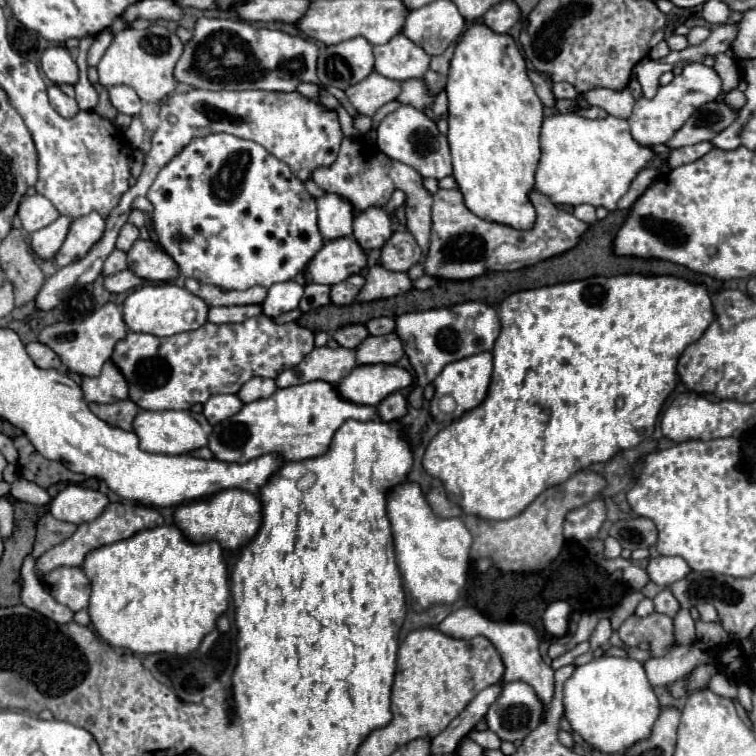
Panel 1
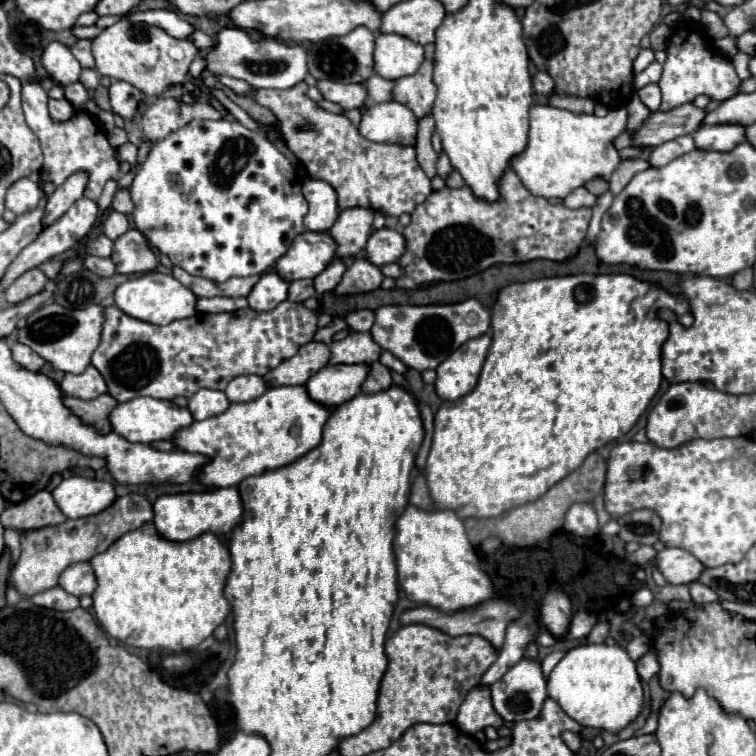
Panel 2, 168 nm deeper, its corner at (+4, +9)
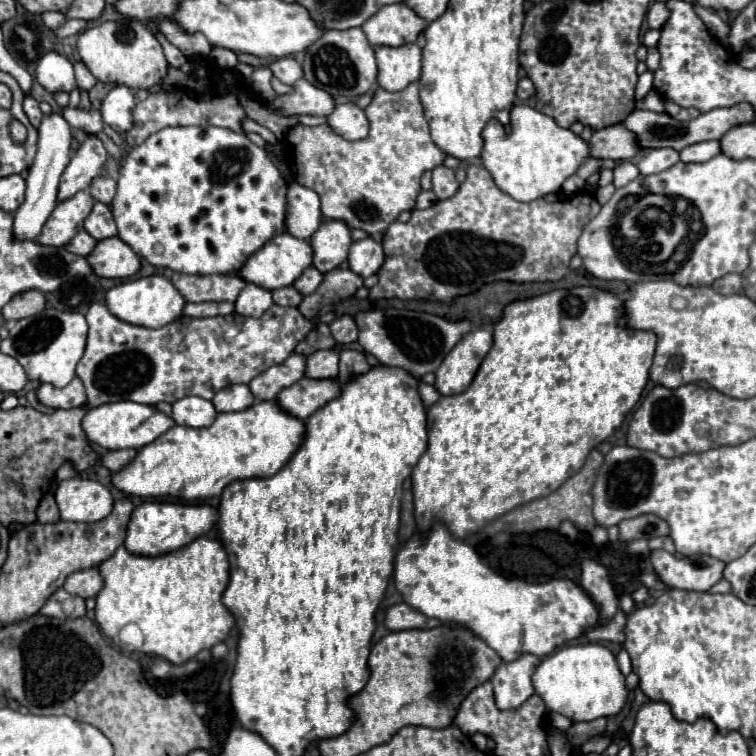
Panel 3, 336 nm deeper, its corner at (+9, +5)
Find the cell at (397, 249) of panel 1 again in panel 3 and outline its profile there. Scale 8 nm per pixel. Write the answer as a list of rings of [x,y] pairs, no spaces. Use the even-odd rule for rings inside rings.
[[[364,238],[350,246],[348,266],[354,274],[368,278],[368,276],[376,274],[382,264],[384,264],[384,250],[382,250],[380,242],[372,240],[372,238]]]

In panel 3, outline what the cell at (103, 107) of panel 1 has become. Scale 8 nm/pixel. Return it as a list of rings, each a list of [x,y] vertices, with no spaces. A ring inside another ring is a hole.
[[[96,82],[96,86],[90,90],[90,102],[92,102],[92,108],[98,110],[100,108],[100,102],[104,100],[104,96],[110,92],[112,84],[104,84],[104,82]]]

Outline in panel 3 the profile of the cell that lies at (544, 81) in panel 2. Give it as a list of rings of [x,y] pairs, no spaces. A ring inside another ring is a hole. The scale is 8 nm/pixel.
[[[522,78],[522,80],[518,82],[518,88],[516,88],[516,100],[518,100],[518,102],[524,102],[524,100],[530,98],[532,94],[534,94],[534,84],[532,84],[532,80]]]

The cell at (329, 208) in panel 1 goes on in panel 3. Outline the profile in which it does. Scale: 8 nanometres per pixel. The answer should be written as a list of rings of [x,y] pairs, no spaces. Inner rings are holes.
[[[292,182],[286,194],[286,218],[284,220],[286,220],[284,224],[286,224],[288,234],[308,240],[322,222],[318,194],[312,192],[310,188],[300,186],[298,182]]]

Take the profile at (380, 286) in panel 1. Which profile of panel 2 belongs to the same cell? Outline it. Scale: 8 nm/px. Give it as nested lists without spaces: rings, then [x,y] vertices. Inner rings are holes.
[[[357,258],[353,266],[347,268],[341,284],[335,288],[337,294],[363,294],[373,292],[383,282],[383,272],[379,266],[371,264],[367,258]]]

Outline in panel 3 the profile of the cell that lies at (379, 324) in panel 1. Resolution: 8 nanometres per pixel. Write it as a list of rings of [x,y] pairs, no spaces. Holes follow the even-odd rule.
[[[340,316],[330,324],[330,332],[338,344],[352,344],[358,338],[358,328],[350,316]]]

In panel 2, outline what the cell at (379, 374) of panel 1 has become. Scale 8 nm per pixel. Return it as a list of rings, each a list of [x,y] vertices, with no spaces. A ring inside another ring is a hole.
[[[333,364],[321,368],[309,378],[307,392],[315,402],[325,406],[339,406],[361,394],[361,386],[367,380],[369,366],[365,364]]]

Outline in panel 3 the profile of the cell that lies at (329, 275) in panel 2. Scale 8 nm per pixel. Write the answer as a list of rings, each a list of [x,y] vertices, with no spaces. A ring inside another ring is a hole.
[[[306,268],[304,272],[302,272],[302,276],[292,284],[302,296],[306,296],[306,294],[312,294],[316,288],[318,288],[318,284],[320,284],[320,280],[322,280],[322,272],[318,272],[316,268]]]

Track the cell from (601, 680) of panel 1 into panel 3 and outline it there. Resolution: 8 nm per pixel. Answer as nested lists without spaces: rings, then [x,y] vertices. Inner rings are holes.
[[[580,642],[560,648],[558,652],[540,660],[532,674],[534,692],[544,700],[546,708],[568,716],[572,722],[590,722],[600,716],[612,716],[622,710],[628,698],[624,676],[618,668],[616,656],[592,642]]]

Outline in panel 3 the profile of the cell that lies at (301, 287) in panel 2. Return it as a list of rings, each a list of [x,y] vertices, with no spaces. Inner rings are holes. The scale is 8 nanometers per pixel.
[[[286,286],[286,288],[272,290],[272,300],[278,306],[298,306],[302,300],[302,294],[298,294],[294,286]]]

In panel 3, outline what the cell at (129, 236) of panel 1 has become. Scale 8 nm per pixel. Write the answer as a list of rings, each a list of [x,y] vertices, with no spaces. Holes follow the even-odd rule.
[[[96,202],[90,216],[84,220],[84,230],[96,240],[116,236],[116,224],[112,220],[110,208],[106,204],[102,204],[102,202]]]

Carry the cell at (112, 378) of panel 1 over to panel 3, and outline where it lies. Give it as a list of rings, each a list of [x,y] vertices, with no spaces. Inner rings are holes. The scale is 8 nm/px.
[[[74,378],[68,386],[64,388],[54,388],[52,384],[40,384],[36,390],[36,398],[40,404],[58,410],[58,408],[78,408],[86,404],[86,396],[84,396],[84,386],[80,384],[78,378]]]

